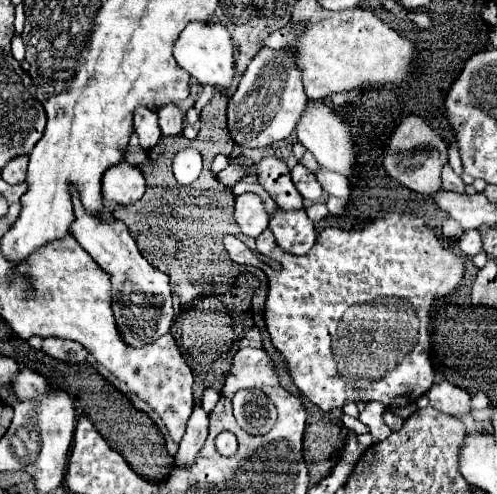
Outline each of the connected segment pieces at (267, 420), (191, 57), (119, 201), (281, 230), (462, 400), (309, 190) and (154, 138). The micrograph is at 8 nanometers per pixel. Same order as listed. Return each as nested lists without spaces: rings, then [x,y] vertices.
[[[238,391],[234,395],[234,417],[250,435],[264,435],[276,423],[276,407],[262,391]]]
[[[190,23],[174,43],[174,59],[182,69],[198,79],[198,83],[214,85],[220,91],[226,91],[236,77],[232,37],[220,23]]]
[[[118,163],[102,177],[102,195],[116,205],[132,205],[146,191],[146,179],[142,171],[130,163]]]
[[[280,209],[270,219],[270,229],[276,237],[276,243],[294,255],[306,255],[314,241],[314,223],[308,219],[306,211],[284,211]]]
[[[440,381],[432,385],[432,389],[428,391],[428,399],[432,407],[448,415],[468,415],[472,411],[470,407],[472,395],[466,389],[456,387],[448,381]]]
[[[298,163],[292,169],[292,181],[296,185],[296,189],[300,191],[300,195],[308,201],[320,201],[322,197],[322,187],[318,187],[318,181],[314,179],[314,173],[308,171],[302,163]]]
[[[138,107],[134,113],[134,131],[140,137],[140,147],[144,151],[152,149],[162,137],[158,127],[158,115],[146,107]]]

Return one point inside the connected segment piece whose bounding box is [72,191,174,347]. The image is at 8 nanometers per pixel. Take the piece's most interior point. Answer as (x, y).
(141, 298)

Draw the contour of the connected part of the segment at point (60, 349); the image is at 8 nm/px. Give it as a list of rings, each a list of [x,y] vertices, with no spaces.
[[[54,337],[44,339],[42,351],[54,359],[74,361],[74,363],[86,363],[86,357],[88,357],[88,351],[80,343],[66,341],[66,339],[54,339]]]

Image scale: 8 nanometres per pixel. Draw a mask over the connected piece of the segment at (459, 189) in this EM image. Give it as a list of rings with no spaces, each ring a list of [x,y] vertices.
[[[446,163],[446,167],[442,167],[442,189],[446,191],[456,191],[456,193],[464,193],[464,183],[462,179],[452,171],[450,163]]]

